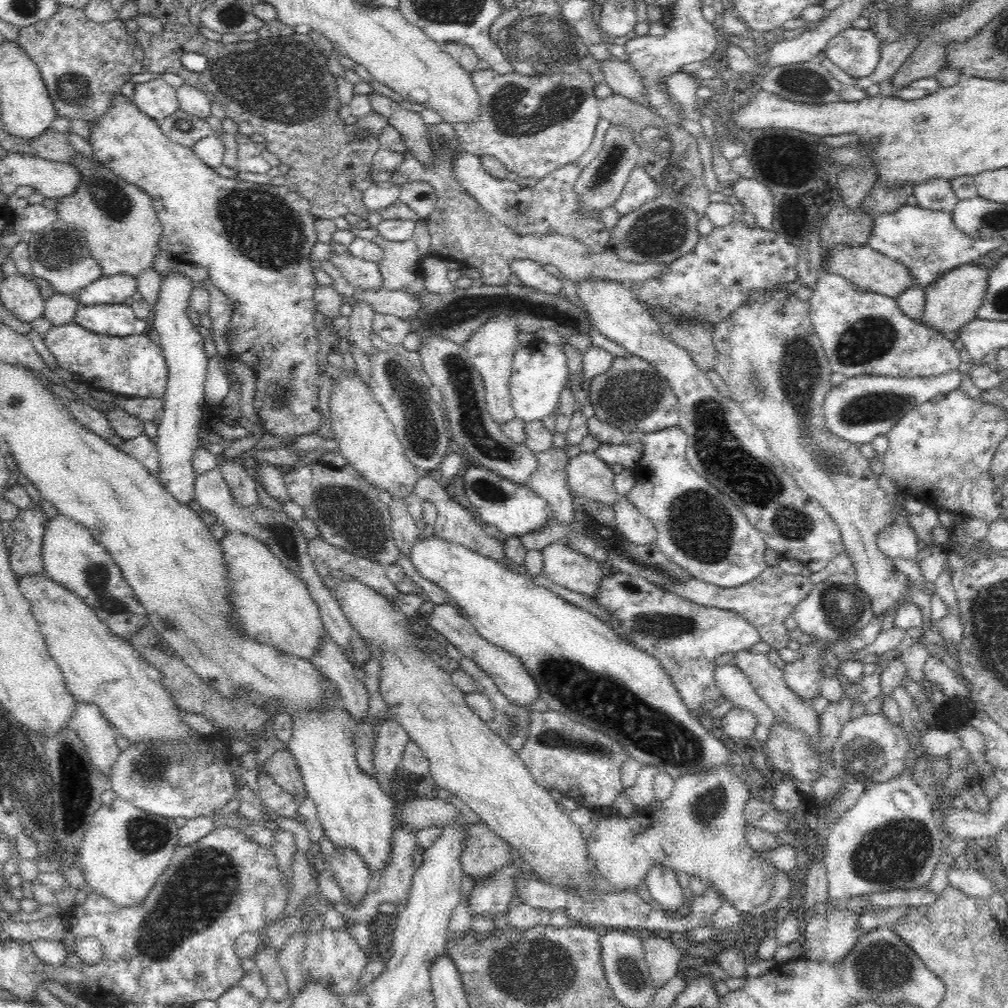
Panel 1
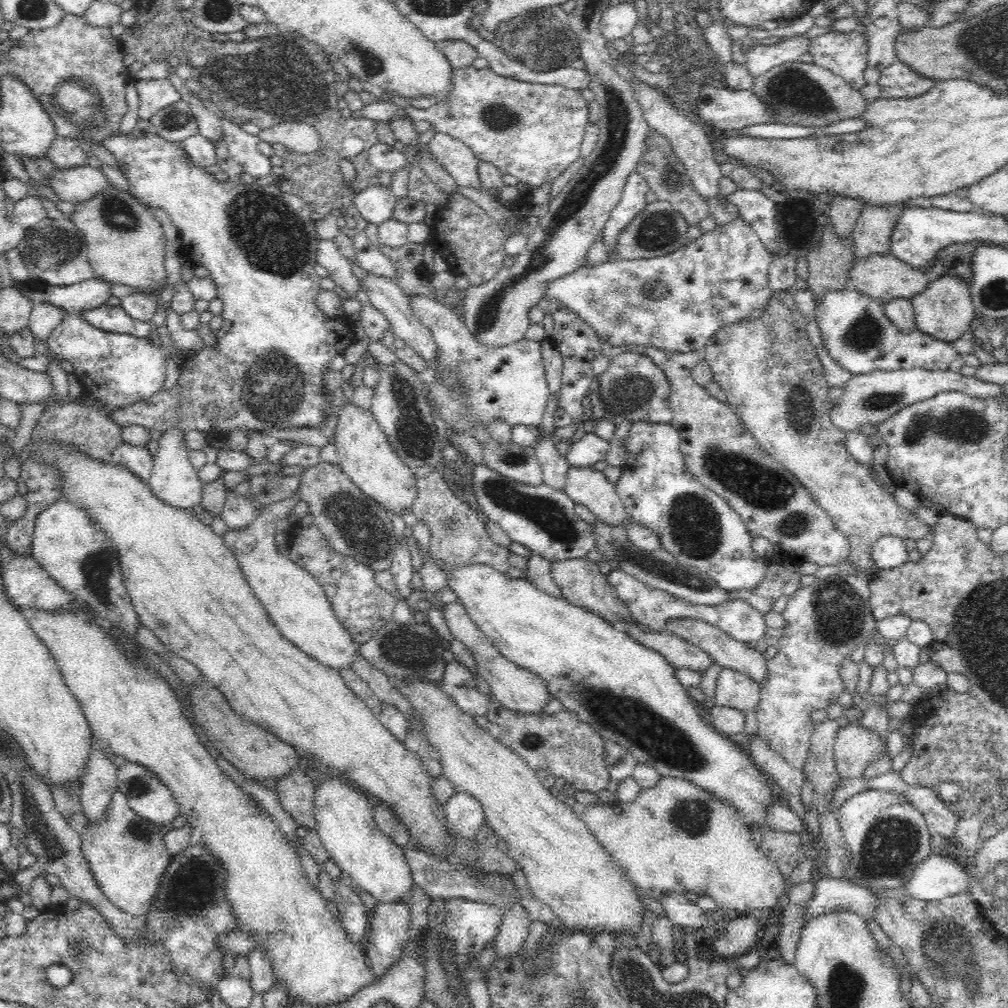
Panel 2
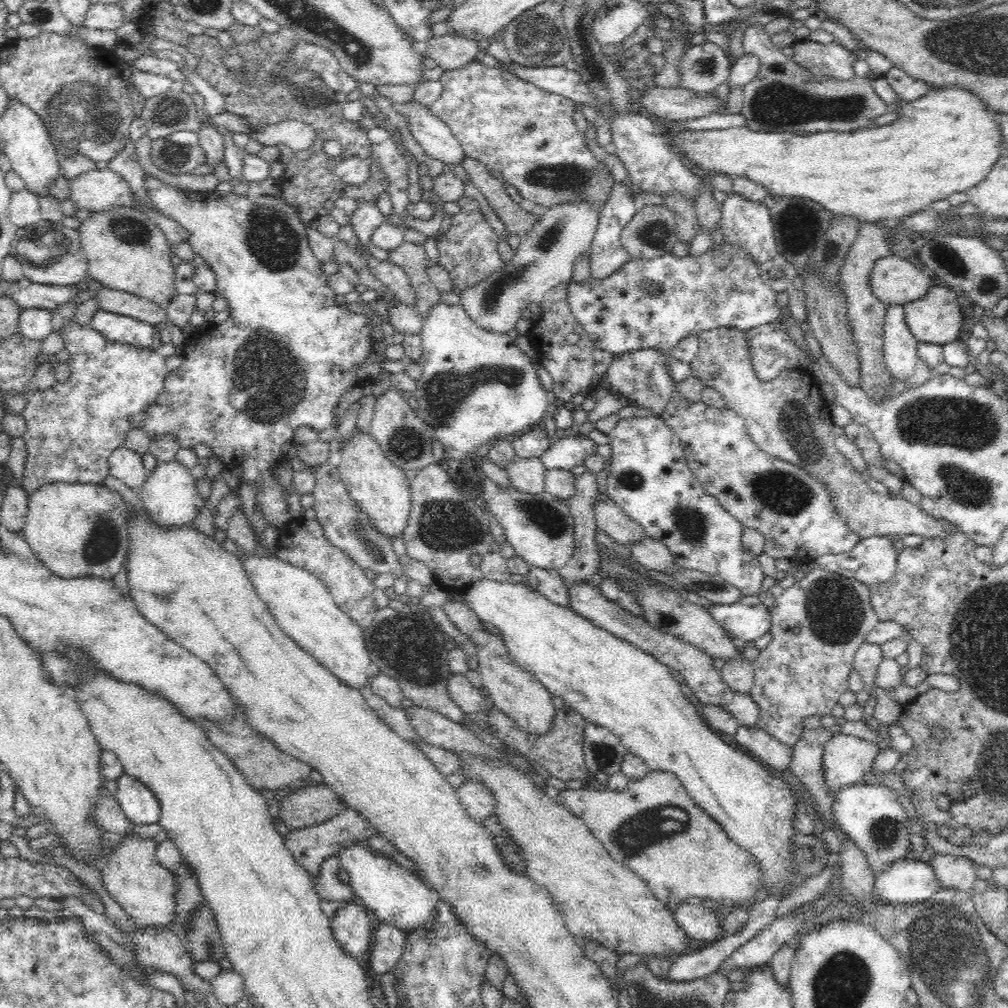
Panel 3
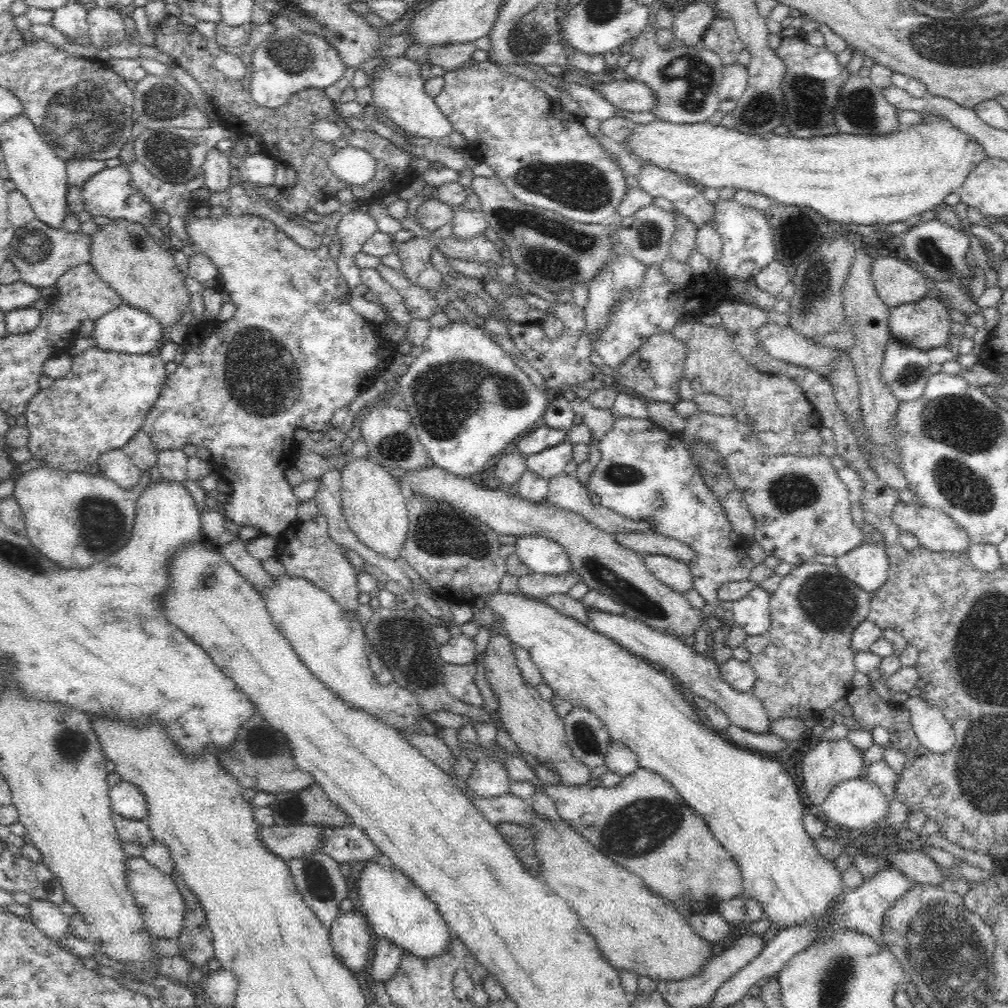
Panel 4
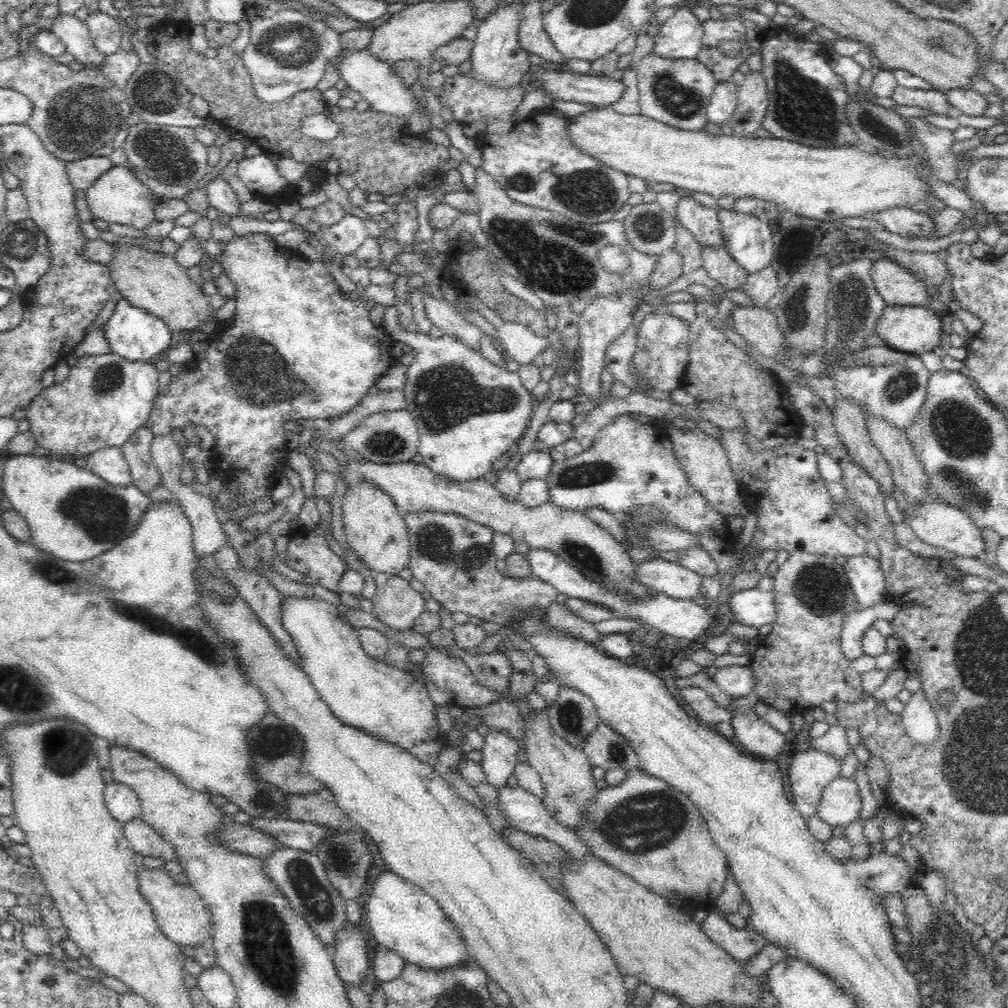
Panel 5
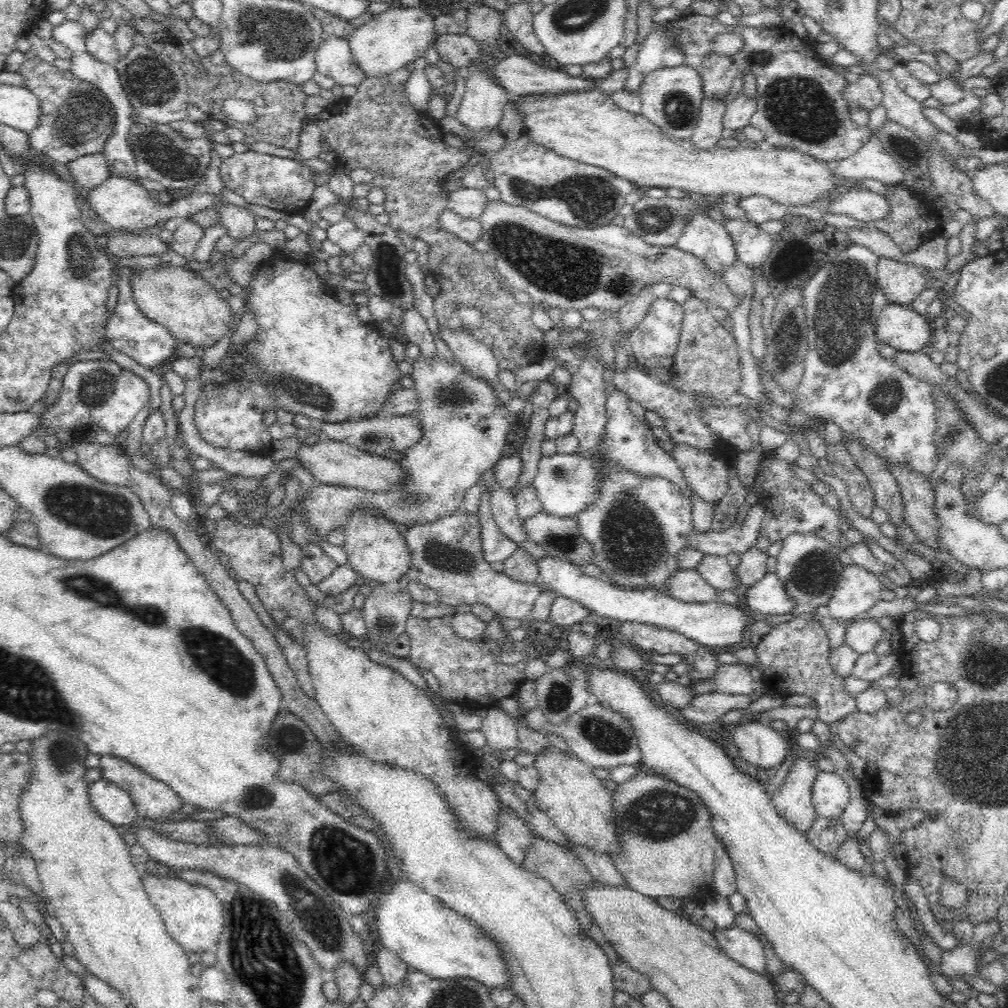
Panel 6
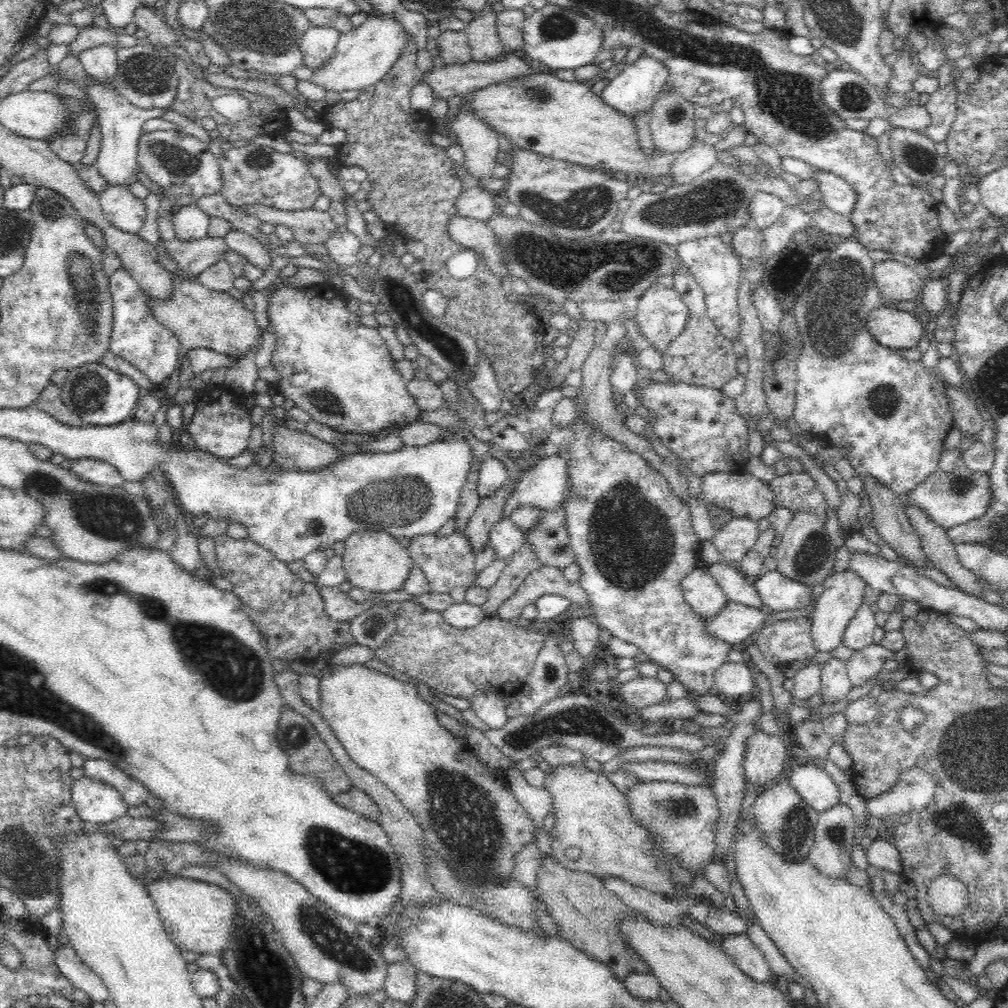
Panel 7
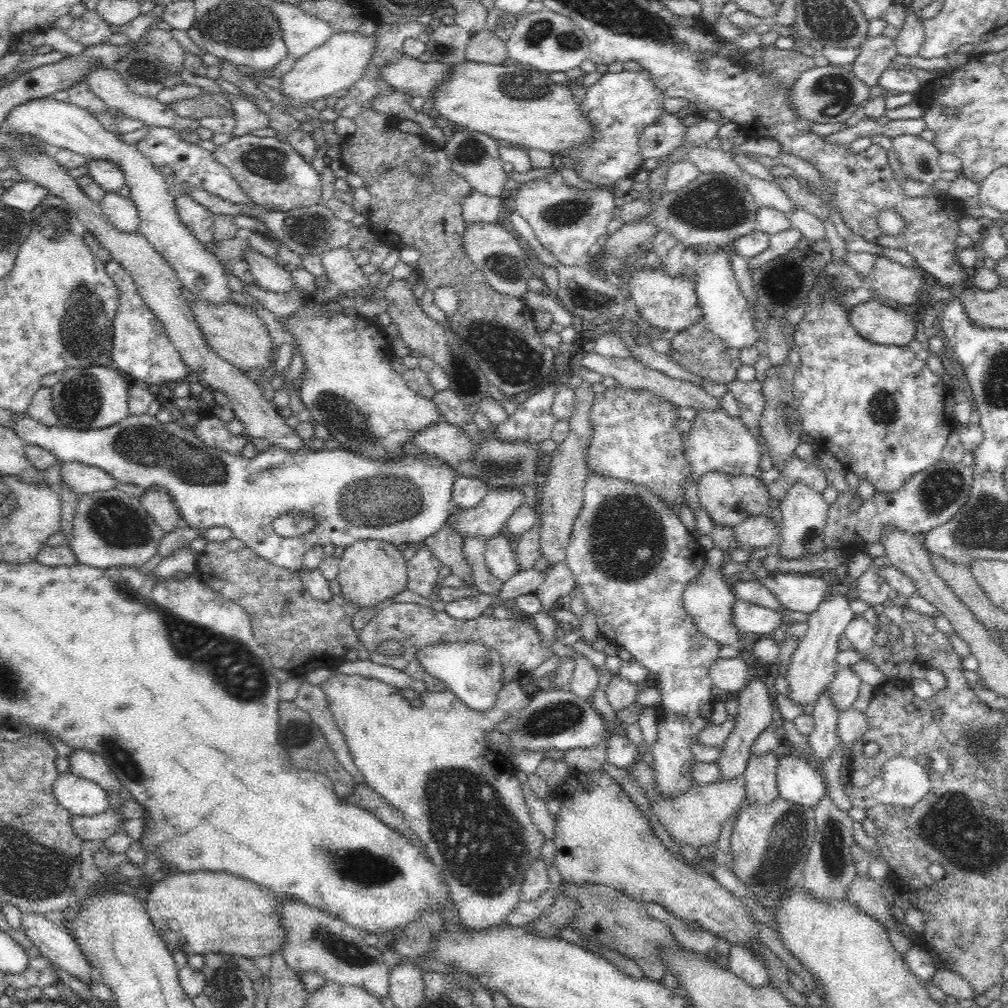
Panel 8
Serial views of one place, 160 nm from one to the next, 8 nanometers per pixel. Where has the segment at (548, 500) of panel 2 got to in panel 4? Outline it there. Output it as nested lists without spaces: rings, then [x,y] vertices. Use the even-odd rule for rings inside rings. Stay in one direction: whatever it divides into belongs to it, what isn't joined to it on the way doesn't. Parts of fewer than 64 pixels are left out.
[[[524,534],[514,540],[515,553],[529,569],[529,575],[564,575],[571,570],[565,548],[553,538]]]

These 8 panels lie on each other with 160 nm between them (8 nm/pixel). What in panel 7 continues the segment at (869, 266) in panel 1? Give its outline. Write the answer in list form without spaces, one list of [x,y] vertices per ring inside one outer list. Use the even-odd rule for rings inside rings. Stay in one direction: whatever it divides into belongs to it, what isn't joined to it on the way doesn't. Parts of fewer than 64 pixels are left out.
[[[895,259],[875,263],[873,273],[881,296],[893,304],[917,298],[926,282],[915,268]]]

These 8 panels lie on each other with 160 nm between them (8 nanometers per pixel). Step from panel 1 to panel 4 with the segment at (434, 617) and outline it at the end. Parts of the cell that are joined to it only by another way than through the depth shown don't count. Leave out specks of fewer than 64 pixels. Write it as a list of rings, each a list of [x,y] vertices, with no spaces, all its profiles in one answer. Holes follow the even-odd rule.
[[[492,634],[482,656],[488,686],[498,700],[499,718],[516,746],[527,754],[531,762],[551,762],[553,771],[561,778],[560,785],[576,786],[590,782],[591,769],[578,761],[566,742],[559,705],[543,700],[536,686],[527,684],[508,638]]]

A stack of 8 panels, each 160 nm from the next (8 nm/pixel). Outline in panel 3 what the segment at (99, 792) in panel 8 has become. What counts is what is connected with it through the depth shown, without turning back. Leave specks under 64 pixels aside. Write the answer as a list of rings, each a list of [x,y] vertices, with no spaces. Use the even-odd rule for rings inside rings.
[[[122,774],[117,778],[116,800],[130,824],[146,826],[152,824],[157,827],[161,817],[161,808],[156,795],[137,778],[129,774]]]

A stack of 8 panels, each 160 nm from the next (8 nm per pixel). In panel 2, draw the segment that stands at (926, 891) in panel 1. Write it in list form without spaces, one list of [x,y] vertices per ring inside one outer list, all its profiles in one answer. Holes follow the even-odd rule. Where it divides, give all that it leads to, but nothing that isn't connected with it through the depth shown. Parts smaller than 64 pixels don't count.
[[[820,878],[815,882],[815,895],[807,906],[807,918],[842,908],[868,922],[874,922],[879,909],[879,896],[868,887],[859,887],[839,878]]]

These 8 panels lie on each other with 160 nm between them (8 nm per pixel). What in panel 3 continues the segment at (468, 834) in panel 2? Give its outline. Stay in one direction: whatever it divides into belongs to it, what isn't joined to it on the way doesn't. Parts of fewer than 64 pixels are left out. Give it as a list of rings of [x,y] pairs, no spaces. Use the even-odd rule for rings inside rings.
[[[465,781],[456,791],[456,795],[470,819],[482,823],[485,818],[493,814],[494,797],[484,785],[480,785],[476,781],[473,783]]]

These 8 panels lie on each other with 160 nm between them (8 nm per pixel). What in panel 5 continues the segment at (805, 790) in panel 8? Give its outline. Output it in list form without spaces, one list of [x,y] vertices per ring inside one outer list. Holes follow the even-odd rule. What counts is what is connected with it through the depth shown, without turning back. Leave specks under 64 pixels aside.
[[[840,776],[823,790],[816,814],[833,827],[846,826],[860,819],[862,805],[859,788],[854,779]]]

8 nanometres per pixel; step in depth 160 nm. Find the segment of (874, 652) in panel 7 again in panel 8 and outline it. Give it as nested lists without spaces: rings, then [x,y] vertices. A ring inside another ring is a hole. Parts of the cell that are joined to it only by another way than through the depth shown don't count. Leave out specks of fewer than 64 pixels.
[[[852,665],[840,668],[831,680],[834,705],[838,705],[840,711],[846,711],[846,708],[853,706],[862,685],[864,685],[864,682],[860,675],[852,669]]]

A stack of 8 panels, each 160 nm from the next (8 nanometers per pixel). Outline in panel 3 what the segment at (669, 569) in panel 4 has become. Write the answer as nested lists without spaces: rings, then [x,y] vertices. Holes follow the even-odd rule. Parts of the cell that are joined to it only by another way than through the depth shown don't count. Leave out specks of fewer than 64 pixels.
[[[644,536],[636,544],[630,544],[632,559],[647,569],[664,573],[675,566],[675,561],[669,548],[658,539]]]

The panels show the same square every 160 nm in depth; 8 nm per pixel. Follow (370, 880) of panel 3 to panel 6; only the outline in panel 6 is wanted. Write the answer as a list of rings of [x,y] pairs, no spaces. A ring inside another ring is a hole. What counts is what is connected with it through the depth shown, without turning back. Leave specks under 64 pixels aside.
[[[393,880],[390,890],[378,897],[375,924],[382,946],[396,953],[408,967],[438,979],[472,978],[488,988],[510,986],[504,969],[504,959],[496,949],[494,941],[480,931],[472,921],[460,913],[446,908],[436,897],[416,886],[409,880]]]

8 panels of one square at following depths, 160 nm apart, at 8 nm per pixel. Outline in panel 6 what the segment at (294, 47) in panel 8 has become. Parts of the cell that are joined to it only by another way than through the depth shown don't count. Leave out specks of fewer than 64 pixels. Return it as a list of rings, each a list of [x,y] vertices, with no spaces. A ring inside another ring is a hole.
[[[327,36],[315,56],[317,72],[333,78],[336,85],[357,87],[370,75],[357,66],[353,60],[349,42],[340,37]]]

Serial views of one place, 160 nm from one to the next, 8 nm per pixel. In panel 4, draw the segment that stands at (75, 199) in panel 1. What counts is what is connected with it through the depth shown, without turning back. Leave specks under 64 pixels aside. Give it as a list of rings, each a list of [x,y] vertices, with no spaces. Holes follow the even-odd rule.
[[[113,219],[109,224],[98,226],[100,230],[90,235],[90,262],[92,269],[127,305],[146,311],[163,327],[169,327],[172,322],[180,320],[182,314],[190,307],[190,294],[184,285],[184,275],[174,261],[173,255],[164,251],[144,229],[136,222],[124,219]]]

